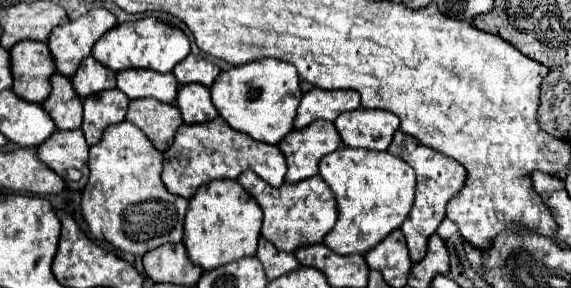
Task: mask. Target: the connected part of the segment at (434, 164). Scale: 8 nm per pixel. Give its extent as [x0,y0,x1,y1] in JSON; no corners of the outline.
[387,131,465,263]

